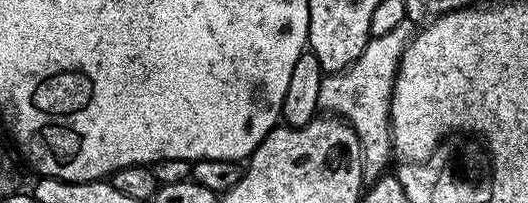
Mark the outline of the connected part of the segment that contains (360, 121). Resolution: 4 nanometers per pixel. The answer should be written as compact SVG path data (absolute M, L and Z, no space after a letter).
M408 17L389 33L371 37L363 53L345 71L322 76L319 101L322 110L342 118L359 137L361 157L361 181L369 186L388 170L392 158L392 135L390 133L390 97L393 95L393 78L398 61L407 44L416 35L417 25Z

